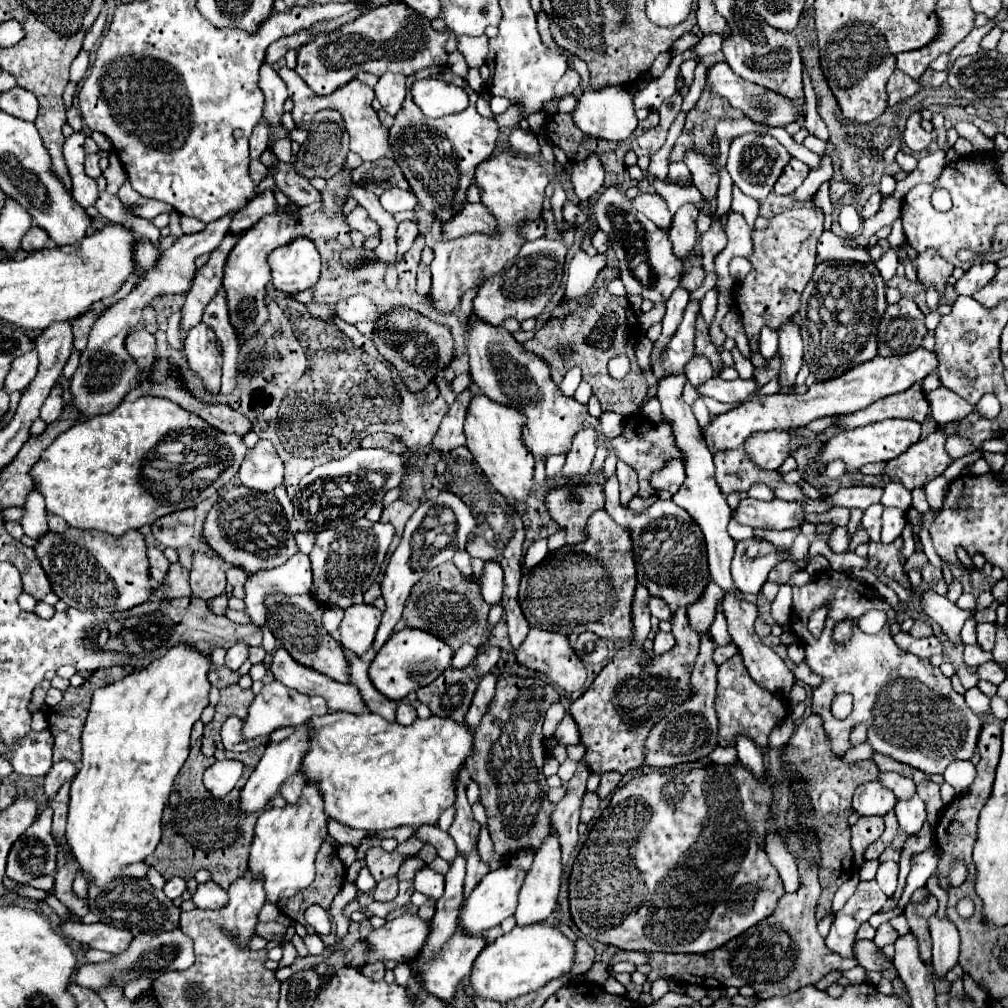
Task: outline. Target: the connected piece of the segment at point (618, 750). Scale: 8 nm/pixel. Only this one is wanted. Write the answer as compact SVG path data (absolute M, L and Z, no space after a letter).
M638 584L632 604L632 641L614 654L614 658L594 678L592 686L570 706L570 714L580 728L582 744L586 746L584 760L590 764L592 772L598 774L612 770L626 774L628 770L640 768L644 764L644 742L650 734L650 728L658 722L660 712L676 708L692 694L690 672L696 662L700 636L694 628L690 628L686 608L680 608L674 614L676 646L668 652L652 656L650 660L644 660L643 645L650 634L648 600L650 592Z

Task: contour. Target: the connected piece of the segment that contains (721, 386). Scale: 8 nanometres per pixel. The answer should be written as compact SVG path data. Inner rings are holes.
M710 378L706 384L702 384L698 388L700 396L710 396L718 402L728 402L728 404L740 404L744 400L748 400L750 396L754 396L760 390L760 386L756 384L756 380L734 380L734 382L726 382L722 378Z

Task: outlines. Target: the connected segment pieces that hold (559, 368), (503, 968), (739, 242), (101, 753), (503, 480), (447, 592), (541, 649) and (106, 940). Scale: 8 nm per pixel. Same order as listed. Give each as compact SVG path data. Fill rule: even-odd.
M606 266L606 270L602 270L602 276L604 276L602 286L596 288L590 296L582 296L580 300L562 300L554 308L548 322L536 332L536 336L524 342L522 346L548 362L554 384L560 384L564 374L572 366L578 366L582 368L582 380L592 386L592 392L598 396L602 410L630 416L640 408L648 392L648 386L646 386L646 378L638 372L640 368L636 366L636 356L634 356L634 344L638 336L636 314L628 304L628 300L608 292L608 282L618 276L616 272L618 268ZM612 298L616 300L614 306L610 306ZM610 308L612 308L612 316L610 316ZM620 354L628 354L628 358L632 360L632 370L622 380L614 380L608 374L606 366L612 356L620 356Z
M540 922L530 926L516 926L488 944L476 958L472 968L472 986L480 998L490 998L500 1004L522 994L534 992L554 978L566 976L574 964L574 942L568 940L558 926Z
M738 212L727 213L726 234L728 244L716 256L716 274L718 274L718 288L726 286L726 262L734 256L748 256L752 252L752 228L746 224L744 216Z
M190 644L170 648L162 658L150 662L144 670L94 692L88 720L82 730L82 766L72 780L66 838L80 868L90 874L90 882L106 886L122 874L126 864L144 860L160 842L162 810L168 802L174 778L190 752L190 730L208 706L210 654Z
M474 394L474 400L470 400L464 424L464 434L468 438L466 446L488 482L510 502L522 502L534 486L534 456L530 456L530 450L522 444L524 424L526 418L516 408L502 406L484 394Z
M446 562L432 570L432 574L426 574L414 588L404 608L406 626L420 628L426 632L436 634L438 638L446 640L454 650L458 650L462 644L470 642L472 646L480 648L490 638L488 634L488 612L490 606L484 602L480 594L480 586L474 582L468 582L462 572L454 566L454 562Z
M534 626L534 628L530 628L526 640L520 644L516 656L518 656L518 662L522 666L526 666L530 670L536 670L536 672L542 672L560 690L574 692L574 690L580 690L584 686L584 682L586 682L586 668L584 668L582 660L578 660L576 652L570 646L568 636L564 636L564 634L548 632L548 630L542 630L542 628Z
M64 922L62 934L80 942L80 944L84 942L96 950L104 950L104 952L112 952L112 954L122 952L126 946L130 946L130 940L134 940L134 934L130 930L114 928L114 926L108 926L102 922L98 922L98 924Z

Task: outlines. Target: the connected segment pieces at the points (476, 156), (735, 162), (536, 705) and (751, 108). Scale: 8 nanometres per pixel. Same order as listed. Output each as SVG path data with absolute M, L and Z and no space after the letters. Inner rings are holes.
M430 66L430 68L424 68L422 72L416 72L414 76L406 80L406 90L408 94L402 102L402 108L394 116L394 124L390 126L388 140L390 140L392 156L394 156L394 162L400 166L402 174L406 176L410 190L418 198L420 208L424 208L442 224L446 224L446 220L450 220L454 212L462 210L462 204L466 202L466 190L474 180L476 166L482 160L492 156L496 138L498 138L498 124L494 116L484 118L476 112L478 92L474 92L466 84L466 80L456 76L450 70L450 66ZM422 78L438 78L438 80L462 86L470 96L468 108L464 112L450 114L438 120L424 116L424 112L412 102L412 94L410 94L412 84Z
M748 132L748 134L732 138L730 150L728 150L728 172L734 180L734 184L746 196L752 196L756 200L764 200L772 192L774 182L782 174L782 168L788 164L788 160L790 160L788 150L776 138L772 138L770 134Z
M504 670L496 682L496 694L488 706L488 712L476 728L474 754L466 762L466 770L470 772L470 778L480 786L480 802L488 814L488 830L494 842L494 850L504 858L514 856L524 846L538 850L550 832L550 814L556 806L546 796L548 784L546 776L542 774L544 758L548 756L548 748L542 734L542 722L548 706L558 700L560 692L548 680L524 678L512 674L510 670Z
M718 62L708 70L706 76L708 84L712 86L712 92L726 98L734 108L738 108L740 112L744 112L744 116L748 120L752 120L754 124L764 124L764 126L788 126L792 122L796 122L796 112L798 108L794 108L794 104L790 104L790 100L784 100L786 96L778 96L778 92L770 92L768 88L760 88L760 84L750 84L746 80L742 80L740 76L736 76L732 72L732 68L726 62Z

